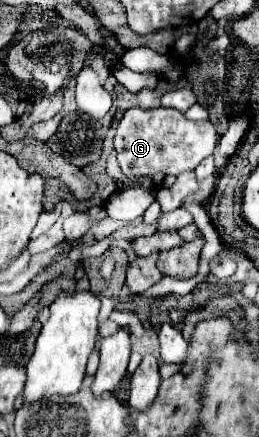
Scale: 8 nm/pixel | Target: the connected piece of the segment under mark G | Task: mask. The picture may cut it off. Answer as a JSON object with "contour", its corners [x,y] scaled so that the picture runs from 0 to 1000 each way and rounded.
{"contour":[[[494,249],[448,295],[440,332],[471,396],[494,405],[587,405],[587,400],[695,400],[749,391],[795,359],[826,350],[842,327],[834,291],[811,277],[726,277],[710,259],[680,249]]]}

